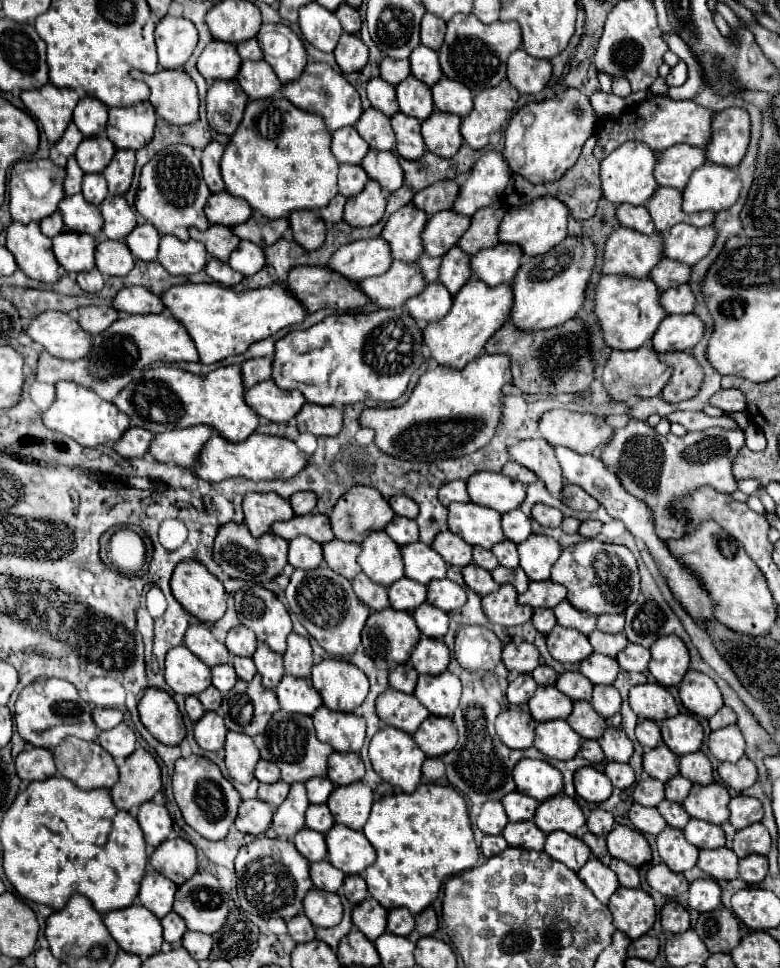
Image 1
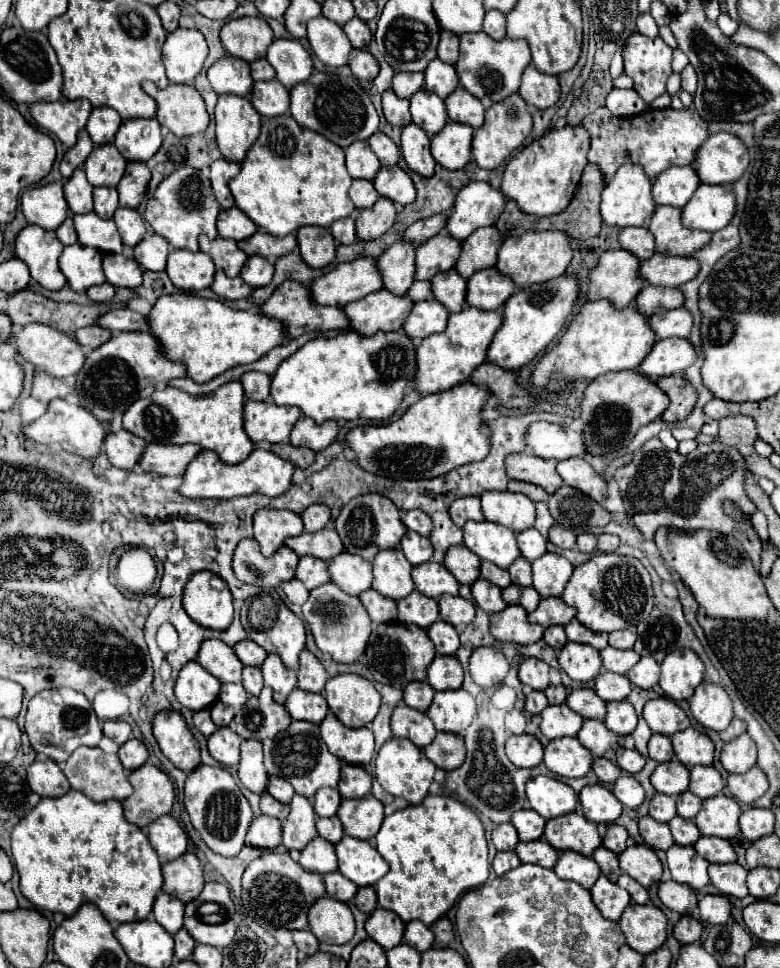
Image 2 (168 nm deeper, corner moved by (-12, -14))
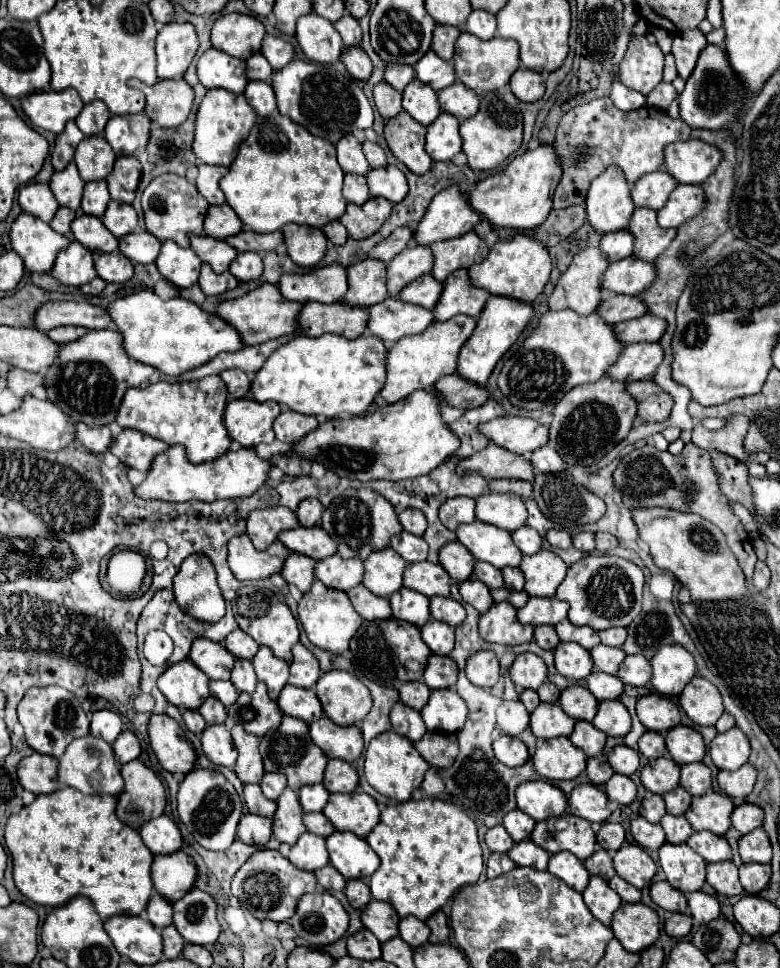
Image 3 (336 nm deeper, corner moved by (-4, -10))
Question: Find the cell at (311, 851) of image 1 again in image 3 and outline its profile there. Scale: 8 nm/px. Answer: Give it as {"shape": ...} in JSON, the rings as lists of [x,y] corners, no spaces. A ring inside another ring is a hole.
{"shape":[[[304,833],[294,845],[288,855],[290,863],[294,863],[298,869],[316,871],[324,865],[328,865],[328,851],[326,841],[314,833]]]}

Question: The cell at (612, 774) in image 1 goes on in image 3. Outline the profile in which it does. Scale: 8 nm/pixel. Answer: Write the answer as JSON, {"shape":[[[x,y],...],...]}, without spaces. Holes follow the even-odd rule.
{"shape":[[[616,773],[606,783],[606,795],[620,805],[630,805],[636,799],[636,785],[630,777]]]}

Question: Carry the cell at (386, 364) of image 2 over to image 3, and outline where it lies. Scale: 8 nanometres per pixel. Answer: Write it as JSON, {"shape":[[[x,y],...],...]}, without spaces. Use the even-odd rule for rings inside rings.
{"shape":[[[298,335],[266,359],[250,385],[250,393],[256,401],[276,401],[302,415],[362,415],[384,387],[386,351],[384,341],[374,335],[362,335],[358,339]]]}

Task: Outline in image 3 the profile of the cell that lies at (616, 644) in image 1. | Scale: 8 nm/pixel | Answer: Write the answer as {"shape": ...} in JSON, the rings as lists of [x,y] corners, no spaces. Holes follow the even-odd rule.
{"shape":[[[596,645],[592,651],[590,651],[592,659],[594,659],[594,667],[598,671],[604,671],[608,675],[616,675],[620,663],[624,661],[626,653],[618,647],[608,647],[608,645]]]}

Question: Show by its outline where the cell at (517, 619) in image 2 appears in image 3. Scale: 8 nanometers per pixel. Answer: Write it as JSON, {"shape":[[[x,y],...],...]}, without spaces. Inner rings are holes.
{"shape":[[[494,603],[480,615],[480,635],[490,643],[520,645],[532,641],[532,625],[518,623],[516,609],[510,603]]]}

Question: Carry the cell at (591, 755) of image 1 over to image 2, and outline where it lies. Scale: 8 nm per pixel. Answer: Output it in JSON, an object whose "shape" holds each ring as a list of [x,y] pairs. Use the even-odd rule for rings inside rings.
{"shape":[[[596,757],[592,769],[602,783],[614,783],[620,777],[620,767],[606,757]]]}

